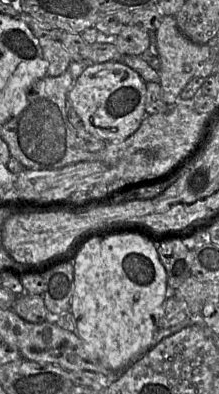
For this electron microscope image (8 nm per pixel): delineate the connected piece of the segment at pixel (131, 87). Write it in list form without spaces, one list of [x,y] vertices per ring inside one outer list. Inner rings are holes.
[[[122,61],[92,63],[75,80],[68,99],[85,129],[106,142],[119,142],[132,135],[147,115],[146,82]]]

